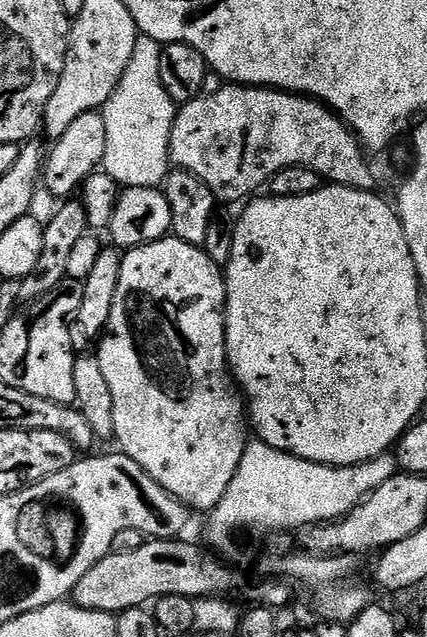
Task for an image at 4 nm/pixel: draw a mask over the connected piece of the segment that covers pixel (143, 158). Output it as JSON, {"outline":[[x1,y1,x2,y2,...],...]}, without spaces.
{"outline":[[139,35,132,62,124,78,116,86,112,98,100,109,104,130,108,130,108,146,104,150,102,168,122,188,157,188,171,171,170,135,176,115,174,99,160,82,160,54,163,45]]}

